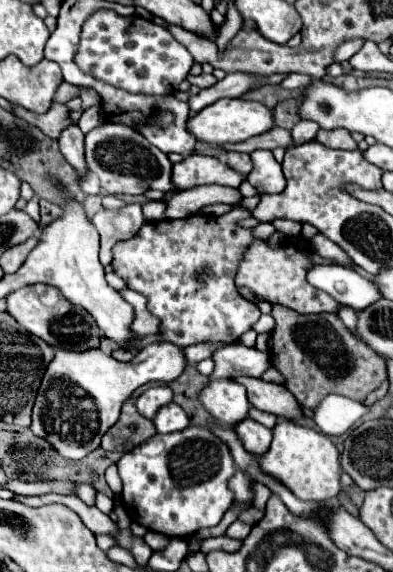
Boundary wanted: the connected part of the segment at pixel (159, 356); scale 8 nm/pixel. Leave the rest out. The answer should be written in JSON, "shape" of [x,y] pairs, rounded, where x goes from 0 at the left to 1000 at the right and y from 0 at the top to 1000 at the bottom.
{"shape":[[[430,598],[354,612],[333,633],[303,633],[257,608],[232,608],[226,615],[165,615],[160,608],[140,608],[140,626],[120,636],[89,696],[79,752],[120,766],[155,797],[201,804],[257,776],[257,762],[298,738],[308,706],[333,696],[354,675],[394,664],[435,668],[466,650],[471,636],[461,608]]]}

